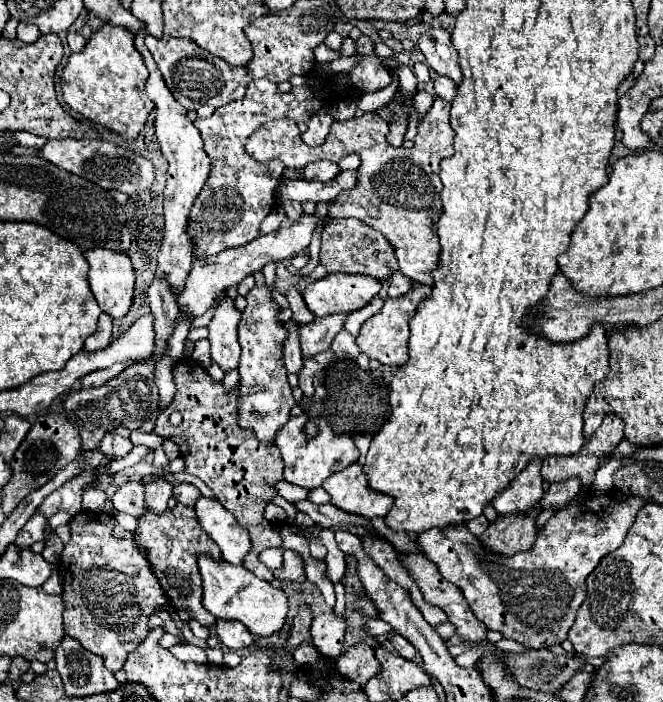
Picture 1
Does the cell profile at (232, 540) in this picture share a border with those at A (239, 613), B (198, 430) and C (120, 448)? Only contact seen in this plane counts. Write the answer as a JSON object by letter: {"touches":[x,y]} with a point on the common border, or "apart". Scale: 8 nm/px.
{"A":{"touches":[232,563]},"B":{"touches":[239,525]},"C":"apart"}

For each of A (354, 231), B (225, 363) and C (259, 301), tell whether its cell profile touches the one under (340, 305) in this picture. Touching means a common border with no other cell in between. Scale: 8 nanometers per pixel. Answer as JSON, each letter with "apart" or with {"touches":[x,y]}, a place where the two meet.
{"A":{"touches":[352,274]},"B":"apart","C":"apart"}

